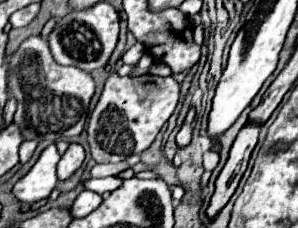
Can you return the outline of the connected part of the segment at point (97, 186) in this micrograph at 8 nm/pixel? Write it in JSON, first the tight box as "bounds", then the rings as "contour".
{"bounds":[84,177,122,195],"contour":[[[104,177],[104,179],[86,179],[84,187],[88,191],[94,191],[94,193],[102,195],[106,191],[114,191],[120,183],[122,183],[122,179],[118,179],[118,177]]]}

